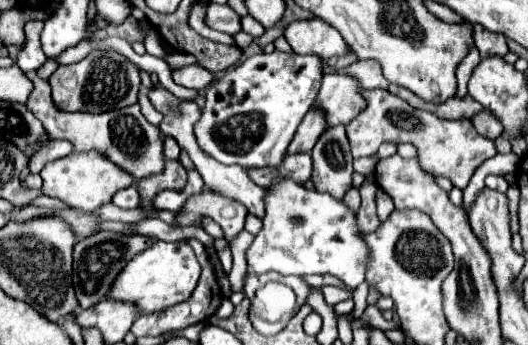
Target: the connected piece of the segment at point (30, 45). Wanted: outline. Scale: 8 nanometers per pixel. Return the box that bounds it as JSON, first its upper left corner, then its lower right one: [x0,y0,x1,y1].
[16,21,46,73]

